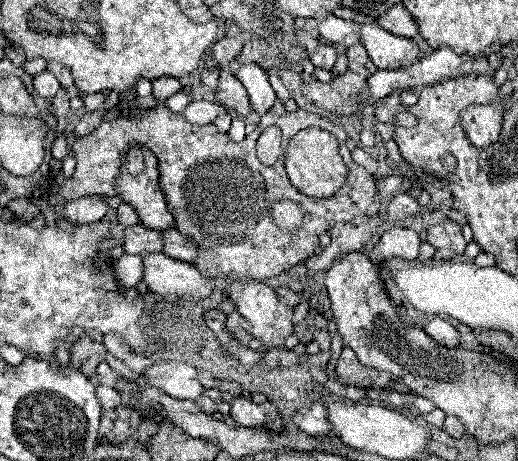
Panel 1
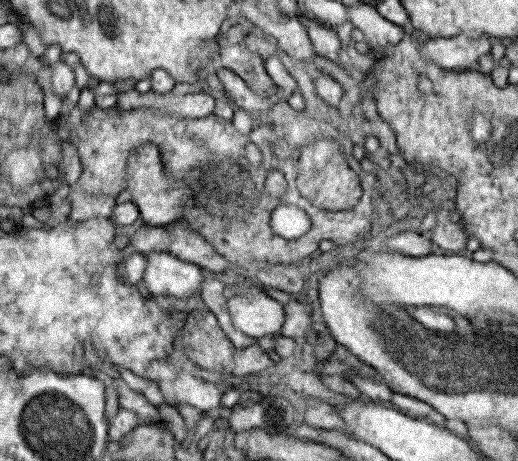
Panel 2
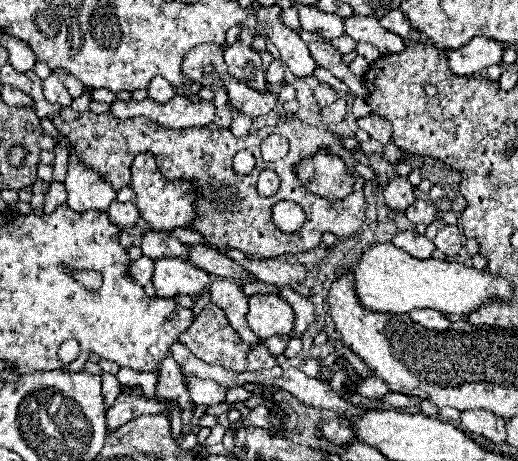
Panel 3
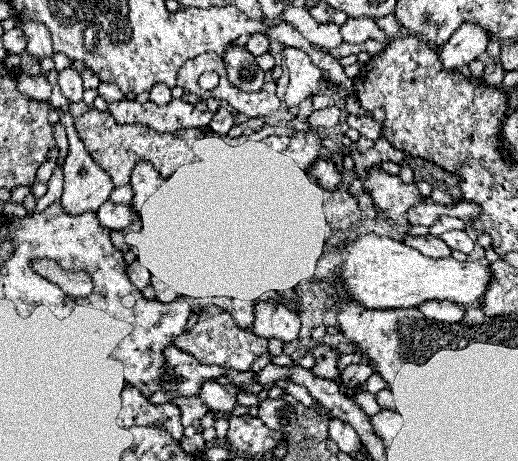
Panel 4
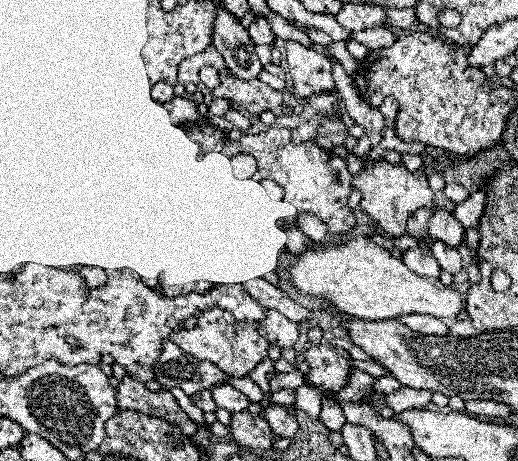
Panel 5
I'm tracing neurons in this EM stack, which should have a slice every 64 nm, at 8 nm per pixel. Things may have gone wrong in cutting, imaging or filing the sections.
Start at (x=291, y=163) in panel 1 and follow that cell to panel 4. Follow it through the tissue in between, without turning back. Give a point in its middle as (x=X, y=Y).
(x=325, y=171)

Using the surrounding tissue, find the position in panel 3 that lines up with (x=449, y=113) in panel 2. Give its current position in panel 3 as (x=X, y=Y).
(x=452, y=116)

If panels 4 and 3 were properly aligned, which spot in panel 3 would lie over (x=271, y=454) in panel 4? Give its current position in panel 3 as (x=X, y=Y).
(x=267, y=459)

